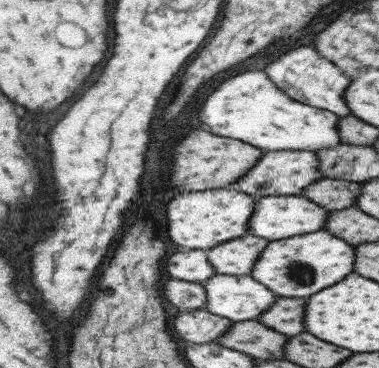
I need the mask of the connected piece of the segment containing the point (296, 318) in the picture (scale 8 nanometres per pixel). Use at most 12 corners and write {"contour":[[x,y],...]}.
{"contour":[[278,297],[256,321],[280,334],[304,330],[302,298]]}

